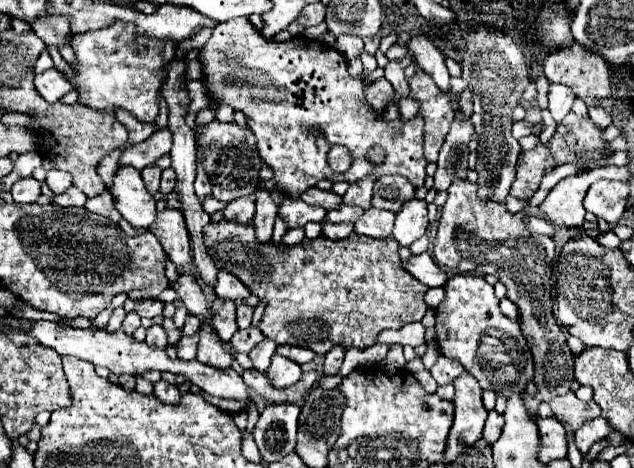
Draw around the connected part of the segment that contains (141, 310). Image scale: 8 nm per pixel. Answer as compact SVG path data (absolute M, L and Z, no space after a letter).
M128 299L124 303L124 309L126 311L136 311L140 317L156 317L162 313L162 303L160 301L154 301L154 299L146 299L146 301L134 301L134 299Z

